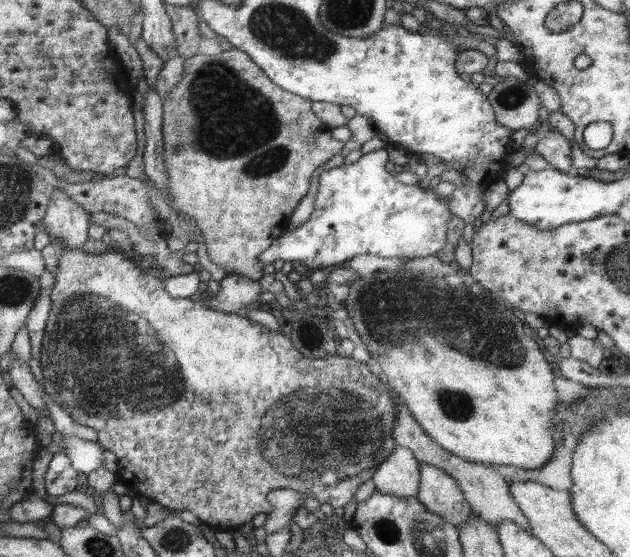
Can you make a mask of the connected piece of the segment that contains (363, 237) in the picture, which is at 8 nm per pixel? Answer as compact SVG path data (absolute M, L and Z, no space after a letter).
M385 147L362 154L359 160L351 165L343 163L339 167L322 172L318 178L319 187L308 220L293 232L286 231L265 251L257 254L255 259L262 265L282 259L296 264L297 268L304 272L310 272L363 254L379 256L384 260L407 257L413 264L418 258L429 257L448 248L445 231L450 220L449 207L418 184L397 183L387 171L383 171L383 159L387 159Z

